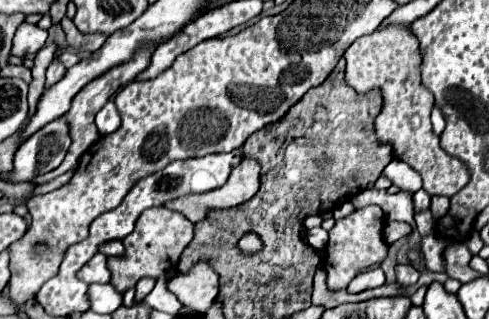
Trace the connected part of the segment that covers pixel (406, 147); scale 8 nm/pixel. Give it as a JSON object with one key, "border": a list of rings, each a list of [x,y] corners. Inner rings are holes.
{"border":[[[406,25],[378,27],[372,35],[356,39],[346,49],[344,57],[348,61],[348,65],[346,65],[346,83],[350,87],[354,87],[358,93],[366,93],[370,89],[382,89],[384,107],[382,107],[382,113],[376,117],[376,135],[380,135],[382,141],[386,139],[392,145],[395,158],[408,163],[414,171],[418,171],[422,175],[424,191],[428,195],[452,197],[454,193],[458,193],[470,181],[470,171],[468,171],[466,163],[462,163],[460,159],[456,159],[452,155],[446,155],[446,151],[442,151],[442,147],[440,147],[440,139],[432,133],[430,111],[434,107],[434,95],[422,85],[422,79],[420,79],[422,55],[420,55],[418,39],[410,31],[410,27],[406,27]]]}

